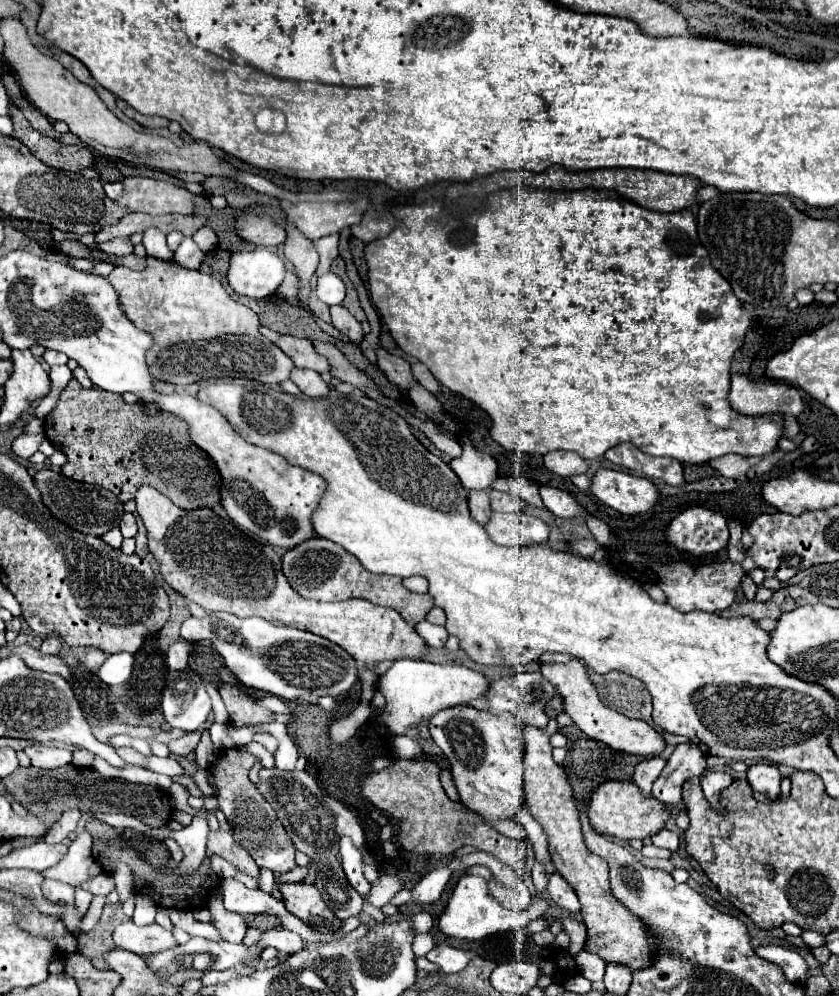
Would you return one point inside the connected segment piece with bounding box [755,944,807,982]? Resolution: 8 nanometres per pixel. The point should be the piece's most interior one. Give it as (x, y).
(790, 960)

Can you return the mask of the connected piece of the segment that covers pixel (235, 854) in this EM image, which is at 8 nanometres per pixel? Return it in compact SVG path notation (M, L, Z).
M213 832L209 834L209 842L207 842L207 850L209 852L215 852L219 856L223 856L227 862L231 862L235 868L239 868L241 872L245 872L247 876L255 878L257 880L257 886L259 888L259 868L257 864L253 862L253 858L247 854L247 850L243 850L231 836L231 832Z

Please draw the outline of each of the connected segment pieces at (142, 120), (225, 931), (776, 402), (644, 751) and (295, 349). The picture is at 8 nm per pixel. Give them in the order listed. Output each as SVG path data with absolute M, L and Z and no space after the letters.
M117 100L117 106L119 106L119 110L121 110L123 114L127 114L129 118L133 118L133 120L139 122L141 126L147 126L147 128L163 128L163 126L169 126L169 120L159 118L159 116L143 116L143 114L139 114L137 110L133 110L131 106L127 106L127 102L123 102L123 100Z
M211 900L209 910L213 914L213 926L219 930L221 938L227 940L227 942L241 944L241 940L245 936L245 930L247 930L247 924L245 924L243 916L237 914L237 912L227 912L223 908L221 900Z
M743 374L731 376L729 404L735 412L743 416L763 416L763 414L793 414L803 412L803 400L795 386L791 384L757 384Z
M571 660L569 664L541 664L541 674L555 686L557 694L563 698L565 712L589 738L599 740L611 746L613 750L619 750L625 754L637 754L637 756L661 756L661 752L665 750L663 736L655 728L651 728L647 722L627 718L601 704L597 690L589 680L587 670L579 660Z
M261 326L259 332L269 338L273 344L277 344L289 358L293 358L295 366L297 368L311 368L311 370L317 370L319 374L321 372L327 372L329 370L329 362L325 356L321 356L313 344L305 338L295 338L295 336L283 336L279 332L273 332L271 328L265 328Z

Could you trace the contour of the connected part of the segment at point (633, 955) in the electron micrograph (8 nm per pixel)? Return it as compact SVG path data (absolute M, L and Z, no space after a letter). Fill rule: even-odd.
M552 718L544 730L521 726L525 738L525 756L523 756L523 788L525 802L531 810L531 816L543 826L549 840L549 856L555 864L555 870L569 882L581 902L581 916L587 926L585 948L591 954L601 956L605 962L623 964L631 970L641 970L651 962L651 934L645 924L631 914L623 904L613 898L609 888L609 870L603 858L591 854L583 842L583 832L579 830L579 806L573 798L571 784L561 766L555 764L552 746L549 746L549 734L558 731L558 723Z

